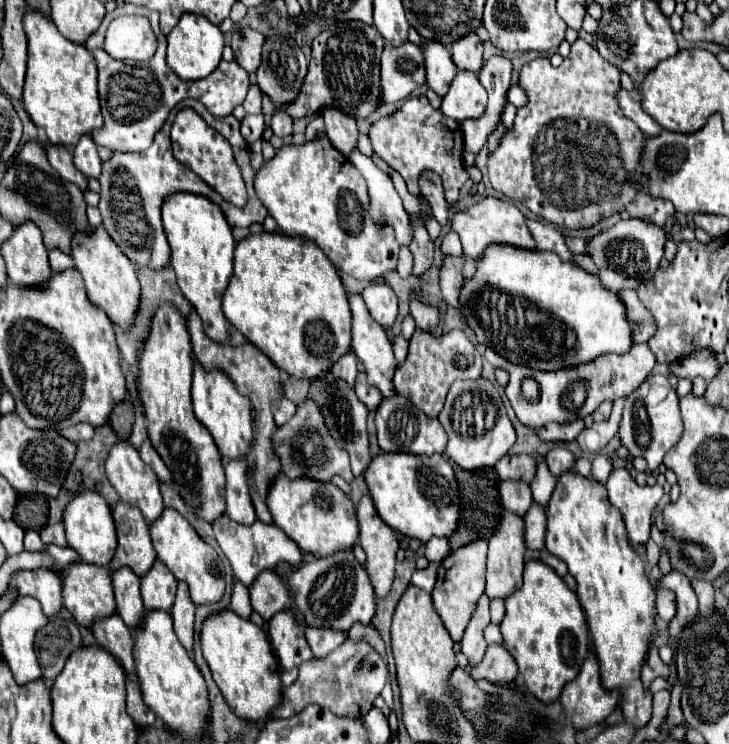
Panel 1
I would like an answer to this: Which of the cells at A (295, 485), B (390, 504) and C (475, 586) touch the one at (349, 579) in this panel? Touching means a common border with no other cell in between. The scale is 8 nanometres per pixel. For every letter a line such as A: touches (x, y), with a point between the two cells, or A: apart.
A: touches (334, 552)
B: apart
C: apart

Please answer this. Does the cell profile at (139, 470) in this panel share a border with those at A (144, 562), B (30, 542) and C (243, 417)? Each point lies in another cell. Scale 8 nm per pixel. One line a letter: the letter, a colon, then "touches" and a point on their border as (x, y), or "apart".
A: touches (137, 508)
B: apart
C: apart

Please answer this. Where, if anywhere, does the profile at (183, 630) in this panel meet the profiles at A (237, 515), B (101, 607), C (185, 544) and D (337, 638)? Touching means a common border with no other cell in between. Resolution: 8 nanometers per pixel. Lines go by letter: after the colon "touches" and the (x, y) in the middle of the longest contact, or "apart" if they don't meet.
A: apart
B: apart
C: touches (188, 590)
D: apart

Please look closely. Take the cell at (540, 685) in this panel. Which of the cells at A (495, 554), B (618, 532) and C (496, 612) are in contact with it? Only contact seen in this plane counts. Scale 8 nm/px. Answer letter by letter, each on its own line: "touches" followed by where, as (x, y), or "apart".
A: touches (520, 582)
B: touches (583, 611)
C: touches (505, 612)

